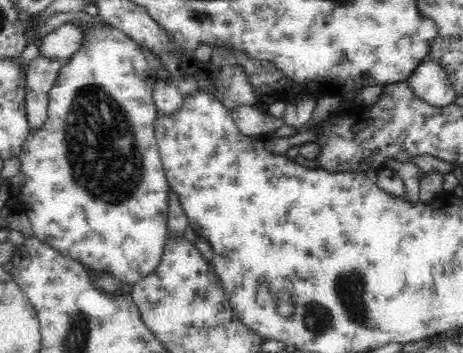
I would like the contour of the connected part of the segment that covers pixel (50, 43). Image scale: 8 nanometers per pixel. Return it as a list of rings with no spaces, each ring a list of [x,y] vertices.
[[[66,23],[42,38],[39,55],[50,59],[60,59],[66,65],[86,38],[87,29],[83,25]]]

